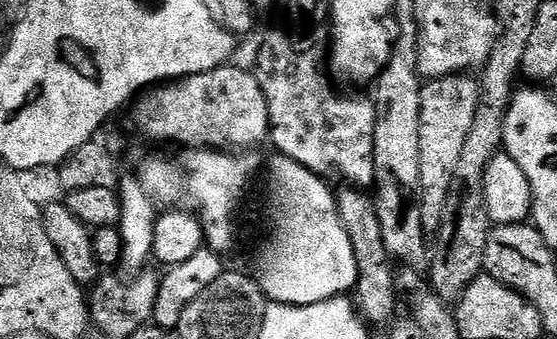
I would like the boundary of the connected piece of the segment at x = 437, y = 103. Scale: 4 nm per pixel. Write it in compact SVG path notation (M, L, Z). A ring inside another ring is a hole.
M451 75L440 79L429 80L421 90L421 125L419 127L419 169L421 171L420 204L422 226L425 233L439 233L444 224L444 211L448 205L450 186L458 170L458 158L462 158L462 145L470 135L470 126L474 123L474 114L478 110L479 83L471 80L471 75Z

